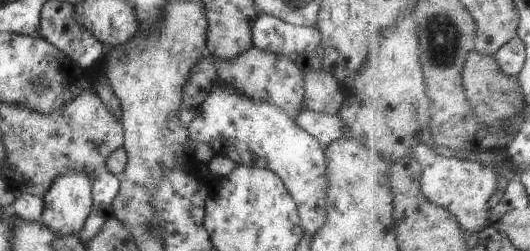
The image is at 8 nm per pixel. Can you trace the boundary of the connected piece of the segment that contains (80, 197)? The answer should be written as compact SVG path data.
M68 170L61 176L57 176L54 179L54 183L51 183L41 197L43 209L39 223L48 227L49 230L57 235L77 235L78 231L83 227L85 218L91 211L91 184L92 179L85 172L71 172Z

